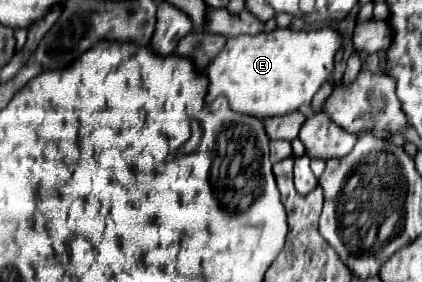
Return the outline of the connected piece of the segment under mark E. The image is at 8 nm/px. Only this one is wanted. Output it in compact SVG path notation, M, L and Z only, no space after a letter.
M331 27L317 31L293 31L273 29L257 35L241 35L227 41L225 49L213 59L209 69L209 91L205 101L213 101L217 95L229 97L229 105L239 113L251 113L253 117L287 115L299 109L307 109L313 95L335 71L335 55L343 45L343 35Z

